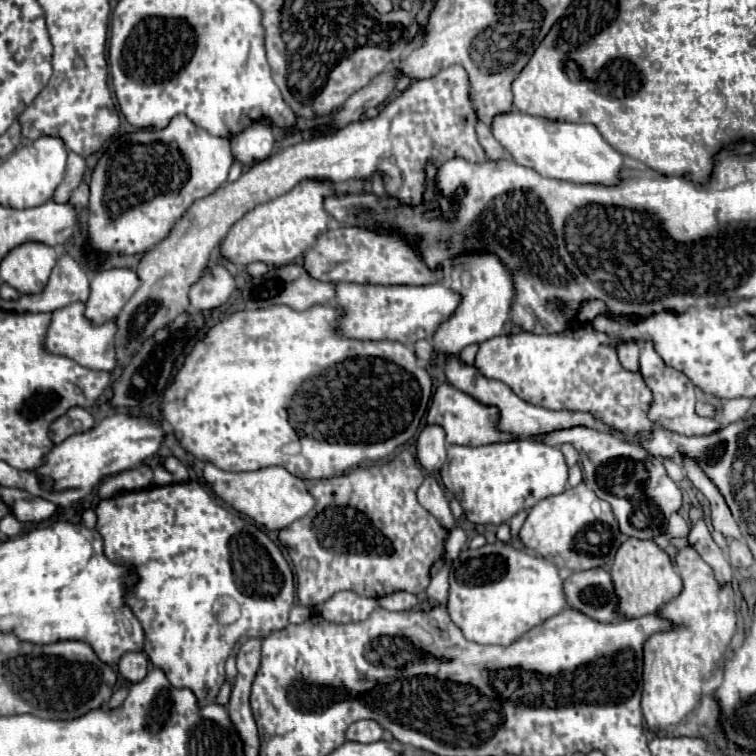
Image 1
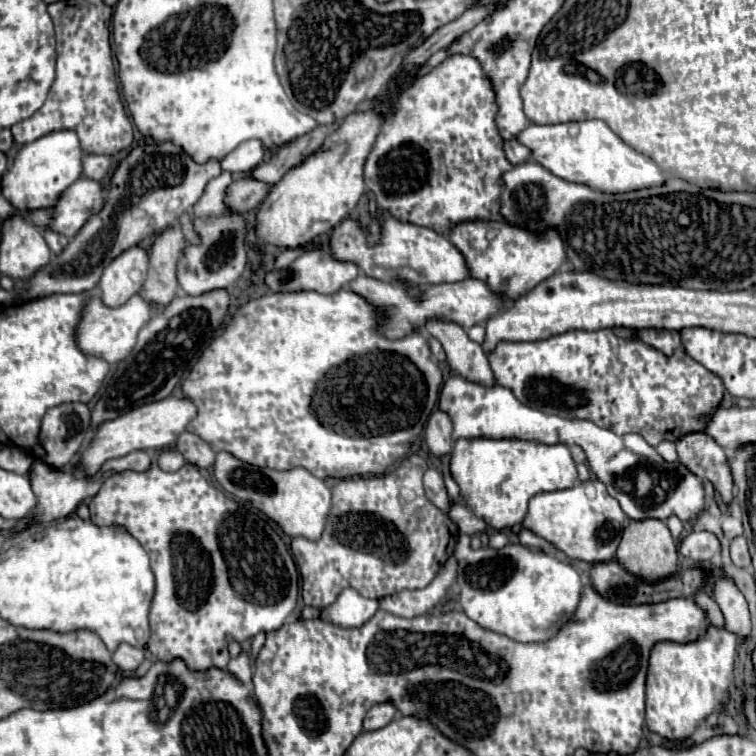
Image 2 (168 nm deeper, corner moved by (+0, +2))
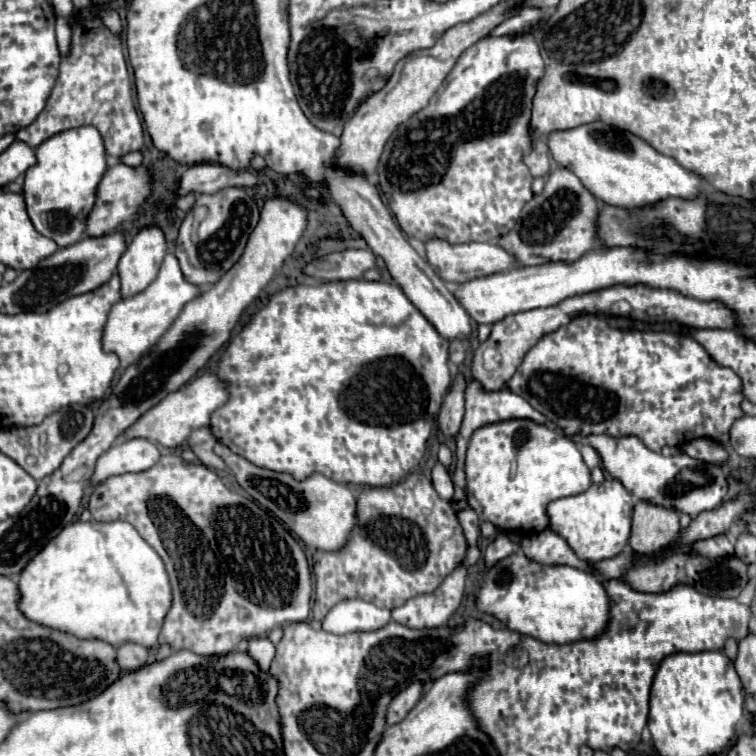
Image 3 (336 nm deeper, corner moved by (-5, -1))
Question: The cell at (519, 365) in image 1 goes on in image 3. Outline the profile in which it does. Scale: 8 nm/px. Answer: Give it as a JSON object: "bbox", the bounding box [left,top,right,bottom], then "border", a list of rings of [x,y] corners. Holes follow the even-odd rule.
{"bbox":[506,316,742,452],"border":[[[578,316],[576,320],[572,320],[572,324],[544,336],[538,340],[536,346],[532,346],[528,350],[528,354],[524,356],[522,364],[518,366],[516,374],[506,382],[506,386],[516,392],[518,396],[524,396],[524,400],[528,400],[528,404],[532,404],[532,408],[536,408],[538,412],[542,412],[554,426],[558,426],[562,432],[566,434],[600,434],[600,432],[608,432],[612,436],[628,436],[634,434],[638,436],[650,450],[660,452],[662,446],[680,446],[684,442],[690,442],[694,438],[714,438],[720,444],[728,444],[728,430],[732,426],[732,422],[742,414],[740,410],[740,402],[742,402],[742,384],[740,378],[730,370],[730,368],[720,368],[716,366],[716,362],[706,354],[706,350],[690,336],[686,334],[668,334],[668,332],[638,332],[638,330],[630,330],[630,332],[622,332],[616,328],[610,328],[606,324],[604,318],[598,316]]]}

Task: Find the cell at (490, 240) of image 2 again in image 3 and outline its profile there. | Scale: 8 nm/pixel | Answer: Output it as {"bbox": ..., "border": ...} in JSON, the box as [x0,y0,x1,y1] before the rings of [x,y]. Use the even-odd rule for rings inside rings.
{"bbox":[498,168,596,266],"border":[[[556,168],[548,176],[542,194],[534,196],[524,206],[518,224],[508,234],[498,238],[498,246],[512,254],[518,266],[536,266],[546,260],[564,260],[570,264],[584,256],[588,250],[592,250],[596,242],[596,216],[596,198],[570,170]]]}

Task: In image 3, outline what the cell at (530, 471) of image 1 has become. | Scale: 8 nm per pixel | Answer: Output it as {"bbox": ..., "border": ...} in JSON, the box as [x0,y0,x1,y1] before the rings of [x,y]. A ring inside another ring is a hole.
{"bbox":[464,420,590,532],"border":[[[506,420],[500,424],[478,428],[472,434],[466,450],[464,472],[470,508],[478,514],[482,522],[492,522],[496,528],[506,532],[542,532],[548,526],[548,516],[544,514],[548,502],[562,496],[582,494],[590,486],[590,468],[584,464],[578,446],[560,432],[556,432],[554,426],[540,426],[530,420]]]}

